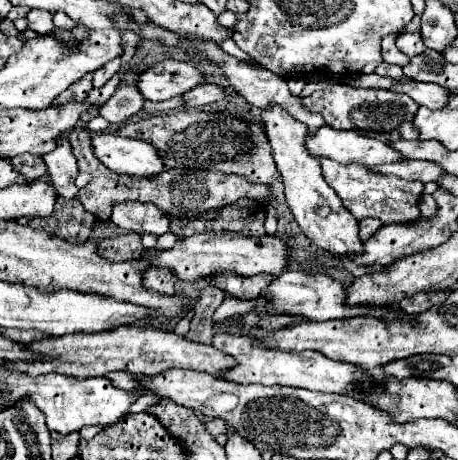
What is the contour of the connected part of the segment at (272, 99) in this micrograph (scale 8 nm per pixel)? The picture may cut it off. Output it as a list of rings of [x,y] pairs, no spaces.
[[[193,40],[191,46],[195,46],[197,50],[201,50],[211,62],[215,62],[215,64],[219,66],[219,70],[223,72],[223,76],[229,78],[229,84],[231,84],[231,86],[233,86],[233,88],[235,88],[235,90],[237,90],[247,102],[251,102],[253,106],[257,106],[257,108],[261,108],[261,110],[265,110],[265,108],[269,108],[269,106],[281,106],[281,108],[285,108],[293,118],[301,120],[301,122],[309,128],[309,132],[317,132],[319,126],[325,126],[323,116],[319,116],[317,112],[311,112],[311,110],[303,108],[301,98],[299,98],[299,96],[293,96],[293,94],[289,92],[285,78],[275,76],[273,72],[267,72],[267,70],[253,70],[247,62],[237,60],[237,58],[225,54],[217,44],[203,42],[203,40]]]

